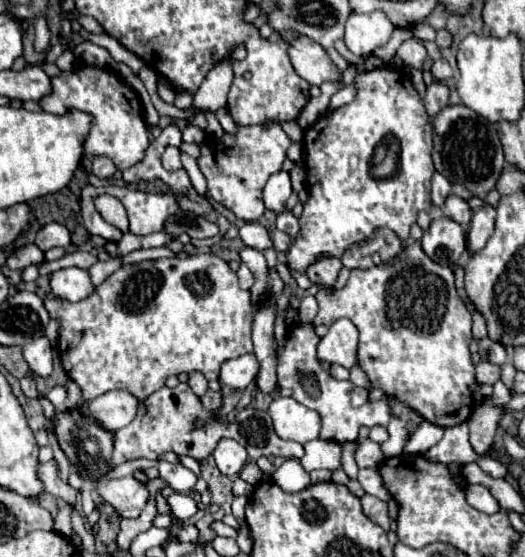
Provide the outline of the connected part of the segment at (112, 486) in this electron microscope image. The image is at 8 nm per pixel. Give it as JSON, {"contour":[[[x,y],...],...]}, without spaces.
{"contour":[[[122,477],[112,481],[98,481],[96,491],[108,501],[120,517],[138,517],[150,499],[146,483],[134,477]]]}

